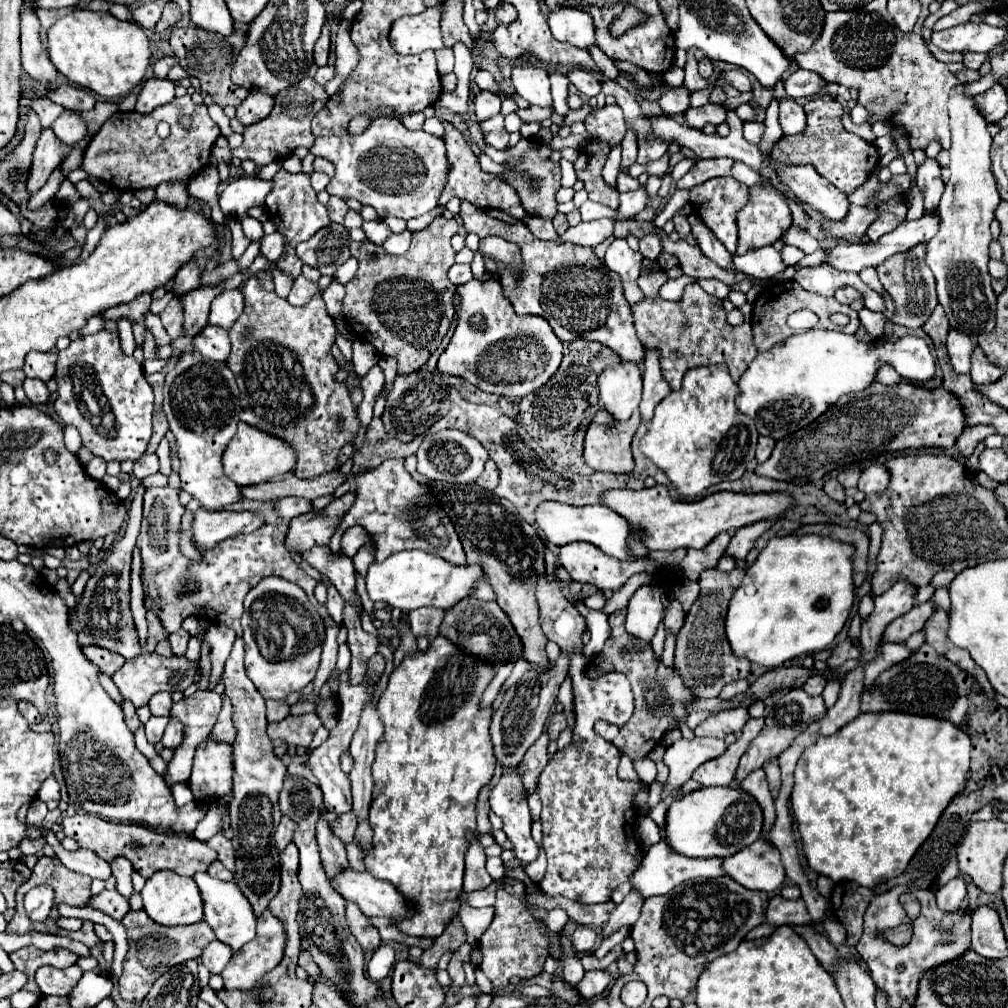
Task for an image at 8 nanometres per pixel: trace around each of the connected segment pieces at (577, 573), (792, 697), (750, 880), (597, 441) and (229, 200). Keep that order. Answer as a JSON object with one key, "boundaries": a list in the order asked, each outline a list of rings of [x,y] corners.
{"boundaries":[[[[568,543],[568,545],[562,545],[560,547],[560,565],[570,573],[570,577],[574,581],[580,581],[580,583],[592,583],[596,587],[600,587],[602,591],[618,591],[628,579],[630,575],[634,573],[640,573],[640,571],[648,571],[648,573],[658,573],[660,571],[660,565],[654,563],[652,559],[646,559],[646,561],[632,561],[632,563],[624,563],[620,559],[614,559],[610,555],[606,555],[604,551],[600,551],[596,545],[588,545],[588,543]]],[[[790,689],[786,693],[782,693],[776,703],[772,705],[772,709],[766,715],[766,725],[762,727],[762,731],[758,733],[758,737],[750,743],[750,747],[746,749],[746,753],[740,759],[740,767],[736,771],[736,781],[742,781],[748,773],[752,773],[754,769],[760,769],[764,765],[764,761],[768,757],[776,757],[780,755],[784,749],[788,749],[792,745],[792,741],[802,735],[806,731],[806,727],[814,721],[820,721],[826,715],[826,705],[824,699],[818,697],[810,697],[806,695],[802,689]]],[[[758,839],[756,843],[744,847],[744,851],[724,859],[722,869],[740,885],[766,893],[776,891],[786,877],[778,849],[764,839]]],[[[598,411],[584,439],[584,461],[604,473],[630,473],[634,459],[630,453],[632,435],[640,425],[636,411],[628,423],[616,423],[606,411]]],[[[238,177],[228,183],[220,193],[220,207],[224,215],[242,217],[250,207],[264,205],[270,191],[270,181],[260,181],[254,177]]]]}

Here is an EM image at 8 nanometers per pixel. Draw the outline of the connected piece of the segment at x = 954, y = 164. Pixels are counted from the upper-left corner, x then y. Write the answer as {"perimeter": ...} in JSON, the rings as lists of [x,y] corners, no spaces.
{"perimeter":[[[964,85],[952,91],[948,101],[948,115],[952,131],[952,147],[948,149],[952,177],[946,183],[940,199],[940,231],[926,243],[926,263],[936,275],[938,301],[946,311],[950,327],[958,333],[964,333],[948,333],[946,347],[952,359],[952,355],[970,355],[968,351],[974,347],[972,341],[976,341],[980,333],[990,333],[996,327],[996,293],[990,285],[992,277],[988,273],[988,245],[992,241],[990,221],[994,219],[1000,195],[990,171],[992,137],[986,129],[988,123],[984,123],[984,117],[976,111],[972,99],[964,97]]]}

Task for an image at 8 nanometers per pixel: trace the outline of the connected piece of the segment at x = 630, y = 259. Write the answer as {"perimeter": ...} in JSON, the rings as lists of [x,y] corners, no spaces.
{"perimeter":[[[614,239],[604,255],[604,263],[608,265],[608,269],[616,271],[622,277],[624,295],[626,295],[630,305],[644,297],[636,285],[636,279],[642,271],[642,259],[644,257],[640,253],[636,253],[628,247],[626,239]]]}

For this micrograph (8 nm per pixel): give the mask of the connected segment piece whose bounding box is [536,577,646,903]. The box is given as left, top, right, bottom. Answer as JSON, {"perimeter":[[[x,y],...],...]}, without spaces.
{"perimeter":[[[546,577],[540,579],[536,589],[536,599],[540,605],[540,623],[542,631],[550,641],[554,641],[562,653],[568,655],[568,677],[572,681],[572,693],[574,693],[574,713],[576,713],[576,727],[572,743],[558,751],[548,765],[544,767],[538,787],[540,787],[540,799],[542,799],[542,847],[546,851],[548,867],[544,873],[544,879],[540,881],[540,889],[548,895],[562,895],[578,903],[606,903],[612,895],[612,891],[626,883],[640,865],[644,851],[634,835],[634,823],[636,823],[636,811],[634,811],[634,797],[638,791],[646,789],[642,781],[622,781],[616,773],[620,751],[596,735],[594,721],[605,720],[610,724],[622,726],[632,717],[634,699],[630,691],[630,683],[620,673],[606,673],[598,679],[590,679],[586,675],[586,663],[588,657],[582,653],[582,633],[586,631],[586,621],[578,613],[578,609],[560,593],[560,583],[548,583]]]}

